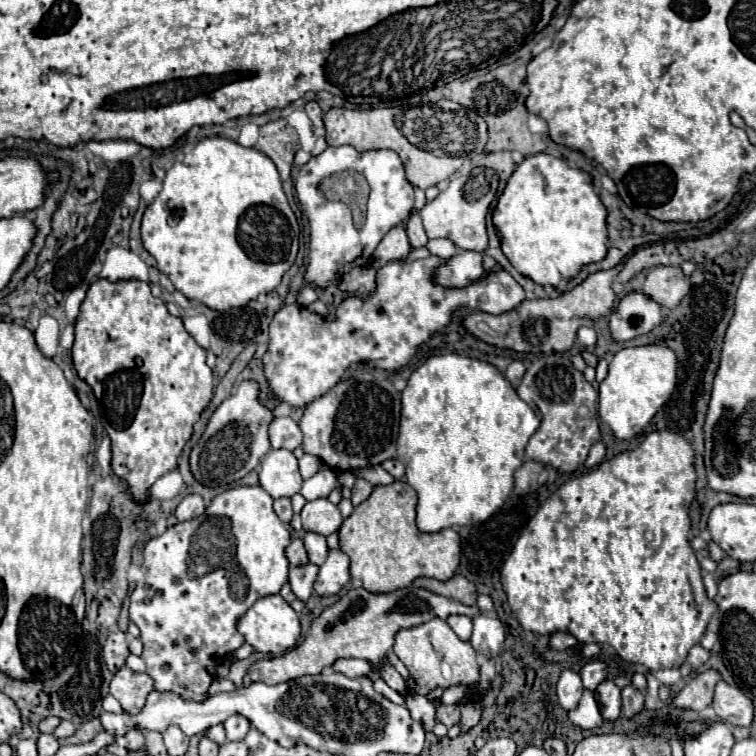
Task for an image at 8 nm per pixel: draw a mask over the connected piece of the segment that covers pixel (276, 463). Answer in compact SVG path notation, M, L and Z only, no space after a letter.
M269 450L261 460L259 482L271 498L291 498L301 490L303 478L299 474L297 458L289 450Z

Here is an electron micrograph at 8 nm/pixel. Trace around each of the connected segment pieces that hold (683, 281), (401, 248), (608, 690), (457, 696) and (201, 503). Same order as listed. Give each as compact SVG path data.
M657 266L649 270L643 284L643 294L659 302L663 308L675 308L681 298L689 292L689 280L683 276L681 268Z
M393 228L385 234L381 244L373 252L373 266L381 268L391 260L405 260L409 256L409 250L411 250L411 244L405 228Z
M605 680L595 690L595 700L605 720L617 720L621 716L621 688L611 680Z
M453 686L449 690L443 692L443 696L439 698L441 704L459 704L467 694L467 688L465 686Z
M189 494L181 500L181 504L175 510L175 516L179 522L185 522L193 516L201 516L205 512L205 500L199 494Z

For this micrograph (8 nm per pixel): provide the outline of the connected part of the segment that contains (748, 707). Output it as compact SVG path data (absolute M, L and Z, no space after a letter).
M719 680L713 696L713 710L717 716L733 726L751 726L754 719L752 700L739 686Z

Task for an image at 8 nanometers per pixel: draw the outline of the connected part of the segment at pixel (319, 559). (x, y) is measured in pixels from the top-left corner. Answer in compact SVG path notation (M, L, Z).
M305 532L305 548L307 548L307 554L309 554L309 562L311 564L317 564L321 566L329 554L329 548L327 548L327 542L325 542L325 536L317 534L317 532Z

